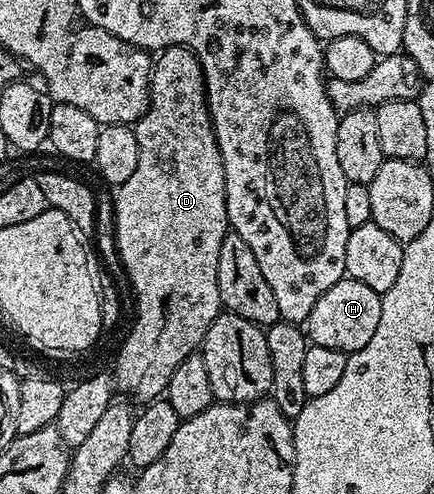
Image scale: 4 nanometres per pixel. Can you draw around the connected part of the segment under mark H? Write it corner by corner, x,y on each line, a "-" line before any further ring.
351,278
340,279
331,289
315,301
315,309
311,309
307,320
307,338
312,345
323,345
327,349
339,349
352,353
363,349
375,329
379,329
381,316
381,295
375,289
367,289
363,281

